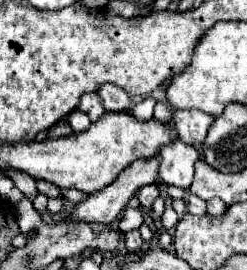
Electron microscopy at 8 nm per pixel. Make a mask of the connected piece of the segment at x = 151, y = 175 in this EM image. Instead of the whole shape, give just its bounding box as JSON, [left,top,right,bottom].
[65,156,159,224]

